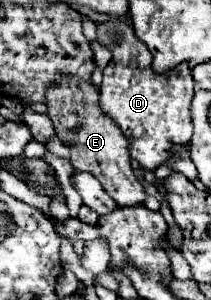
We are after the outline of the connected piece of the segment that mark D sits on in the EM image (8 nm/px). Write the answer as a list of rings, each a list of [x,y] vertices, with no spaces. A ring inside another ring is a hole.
[[[111,16],[107,22],[97,24],[97,42],[107,44],[113,52],[113,60],[103,68],[101,108],[127,136],[131,158],[153,170],[169,158],[173,144],[189,144],[191,140],[193,122],[189,106],[195,94],[191,70],[187,64],[179,64],[169,72],[157,74],[151,68],[151,52],[137,38],[129,16]],[[137,128],[141,128],[139,136]]]

